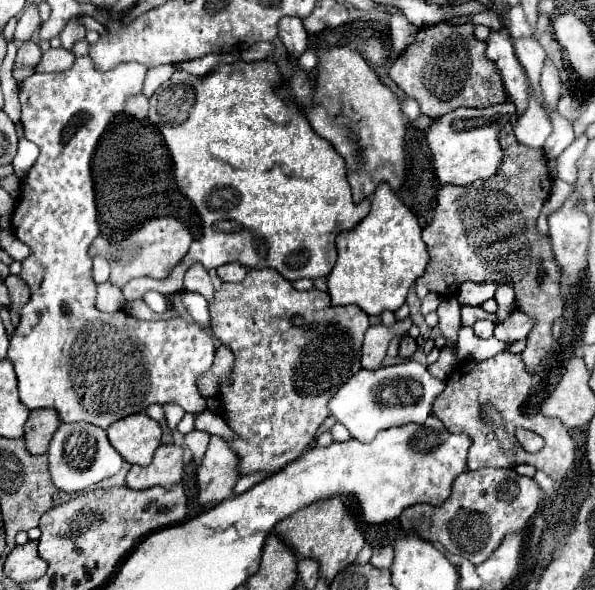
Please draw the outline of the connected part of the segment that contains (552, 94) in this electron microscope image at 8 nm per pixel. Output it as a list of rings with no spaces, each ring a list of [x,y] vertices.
[[[551,57],[545,59],[545,67],[541,73],[541,89],[543,89],[547,105],[557,107],[559,91],[561,91],[561,79],[559,79],[559,67],[551,61]]]

